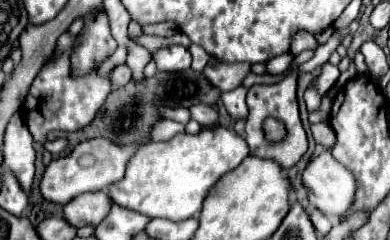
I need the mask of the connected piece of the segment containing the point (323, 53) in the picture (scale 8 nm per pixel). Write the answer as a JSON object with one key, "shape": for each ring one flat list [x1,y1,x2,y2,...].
{"shape":[[335,30,330,39,324,45,320,45,315,50,315,54,312,59,310,59,310,61,307,61,306,63,300,64,298,66,298,72,300,74,311,72,316,68,317,65,322,66,324,63,326,63,332,52,334,52,340,44,340,34,340,30]]}

